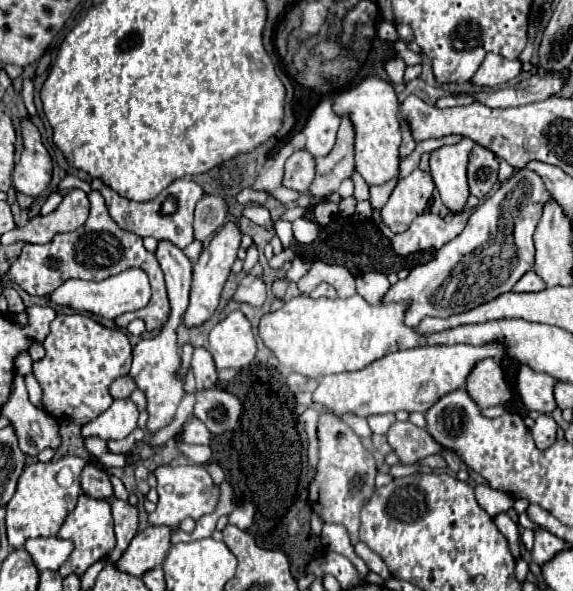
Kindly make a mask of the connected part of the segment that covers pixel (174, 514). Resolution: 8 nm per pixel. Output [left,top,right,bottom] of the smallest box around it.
[150,465,220,525]

